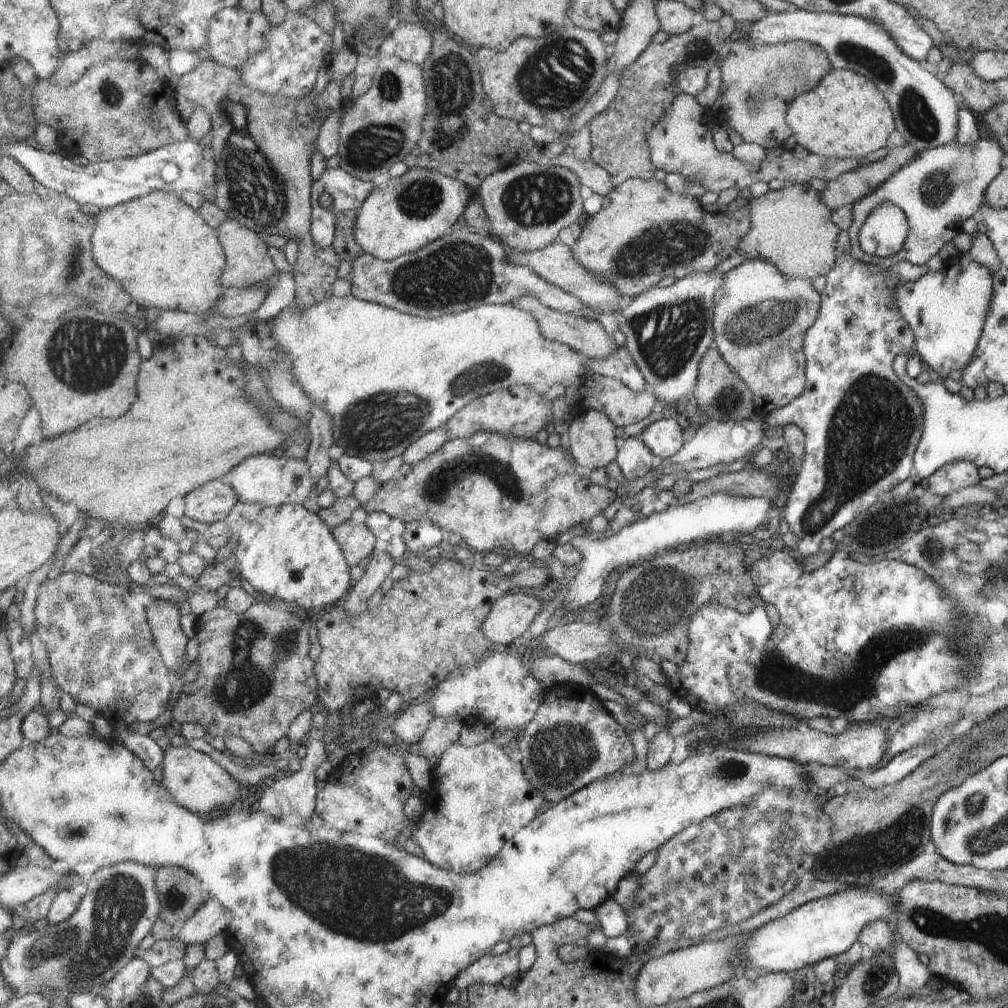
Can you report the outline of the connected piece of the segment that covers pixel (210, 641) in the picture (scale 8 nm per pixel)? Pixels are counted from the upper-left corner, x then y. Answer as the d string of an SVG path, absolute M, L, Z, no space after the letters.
M258 601L243 614L225 606L195 617L195 638L200 650L197 661L199 675L182 687L171 718L181 725L202 722L212 736L240 736L253 751L265 755L271 746L291 734L289 726L297 716L307 709L319 707L319 682L314 671L315 662L310 656L309 628L309 619L299 620L294 613Z

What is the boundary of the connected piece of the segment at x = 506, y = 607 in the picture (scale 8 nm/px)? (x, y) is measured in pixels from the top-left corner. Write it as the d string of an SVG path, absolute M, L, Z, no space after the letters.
M515 592L505 594L491 606L489 620L483 622L483 634L489 636L497 648L504 648L509 642L523 641L544 606L538 596Z

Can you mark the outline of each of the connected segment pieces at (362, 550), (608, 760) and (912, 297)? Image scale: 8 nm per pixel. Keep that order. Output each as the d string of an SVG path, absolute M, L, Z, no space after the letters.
M351 520L332 529L335 540L341 545L345 558L351 566L361 564L373 555L377 537L366 523Z
M584 685L556 686L545 692L535 718L520 736L517 756L527 778L555 804L601 778L630 771L637 760L625 728Z
M957 253L942 266L937 272L921 274L913 284L897 286L891 304L913 332L923 367L932 368L946 382L957 378L973 356L989 308L992 280L987 268L971 262L967 253Z

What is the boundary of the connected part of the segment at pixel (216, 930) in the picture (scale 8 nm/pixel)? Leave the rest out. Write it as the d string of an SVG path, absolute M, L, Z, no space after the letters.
M209 900L193 918L184 922L177 936L185 946L205 946L211 938L226 933L227 930L227 916L223 912L223 904L219 904L219 900Z

